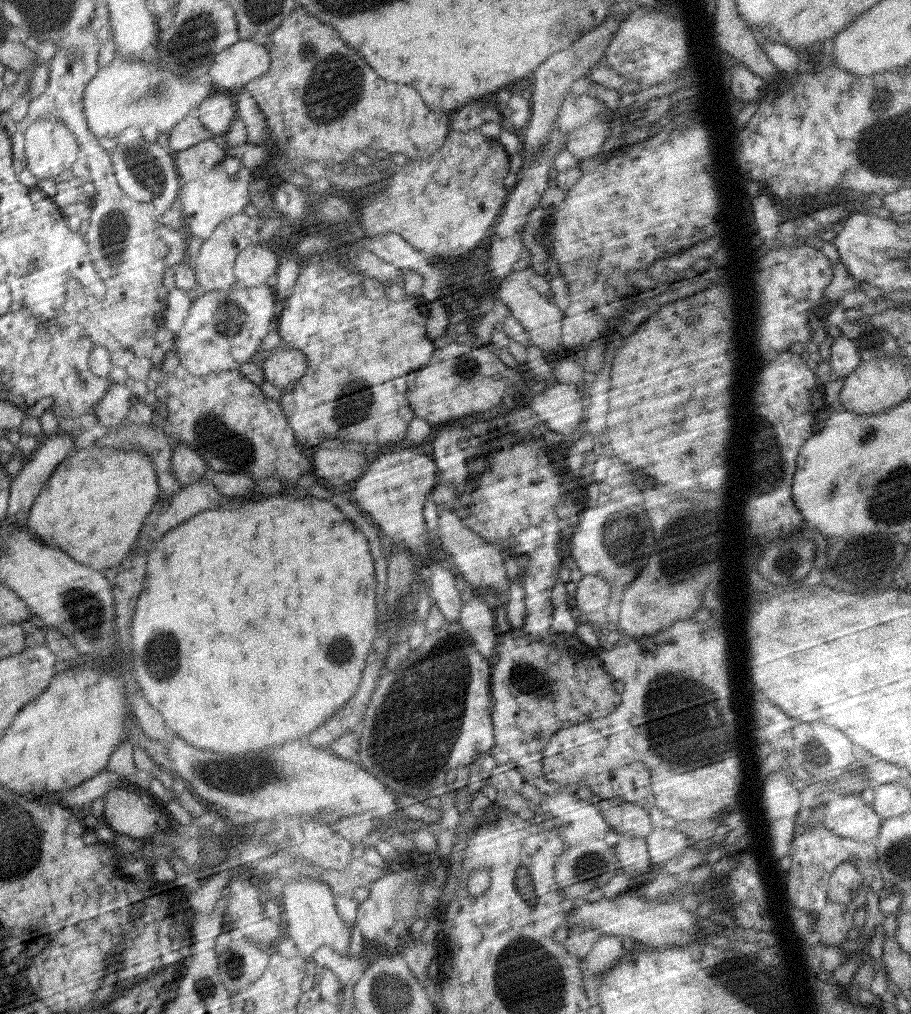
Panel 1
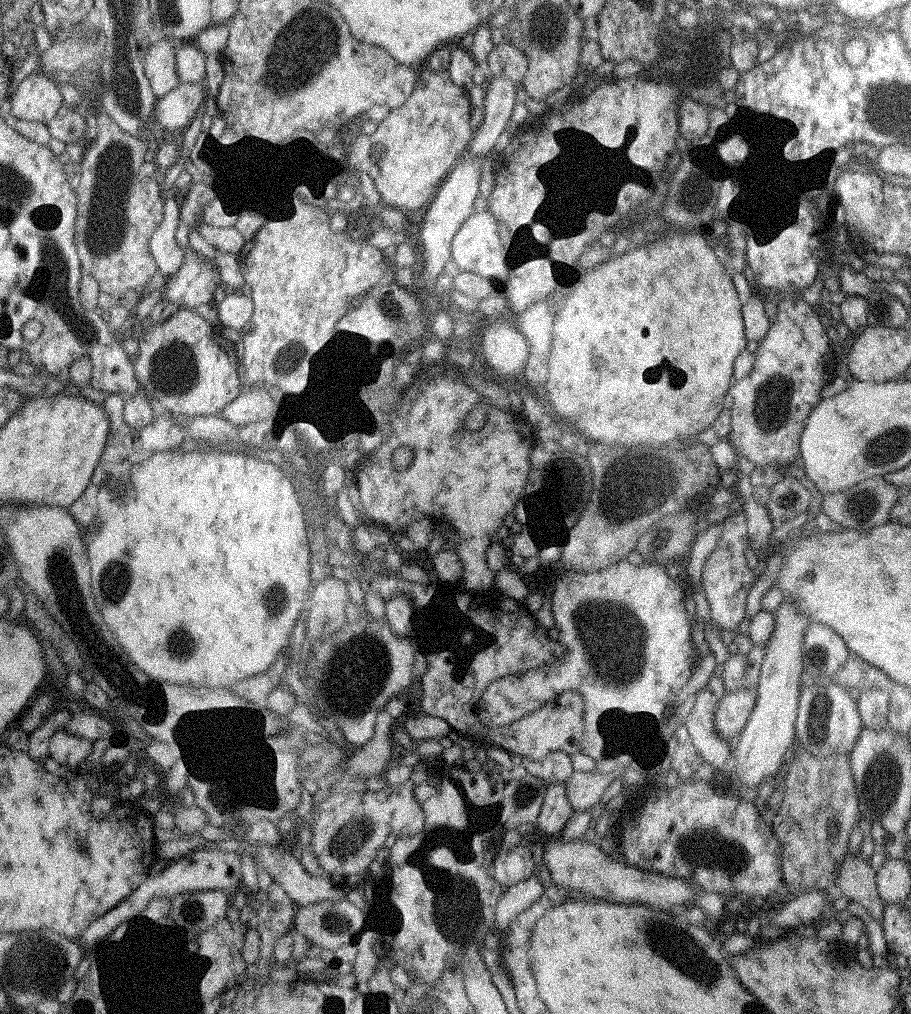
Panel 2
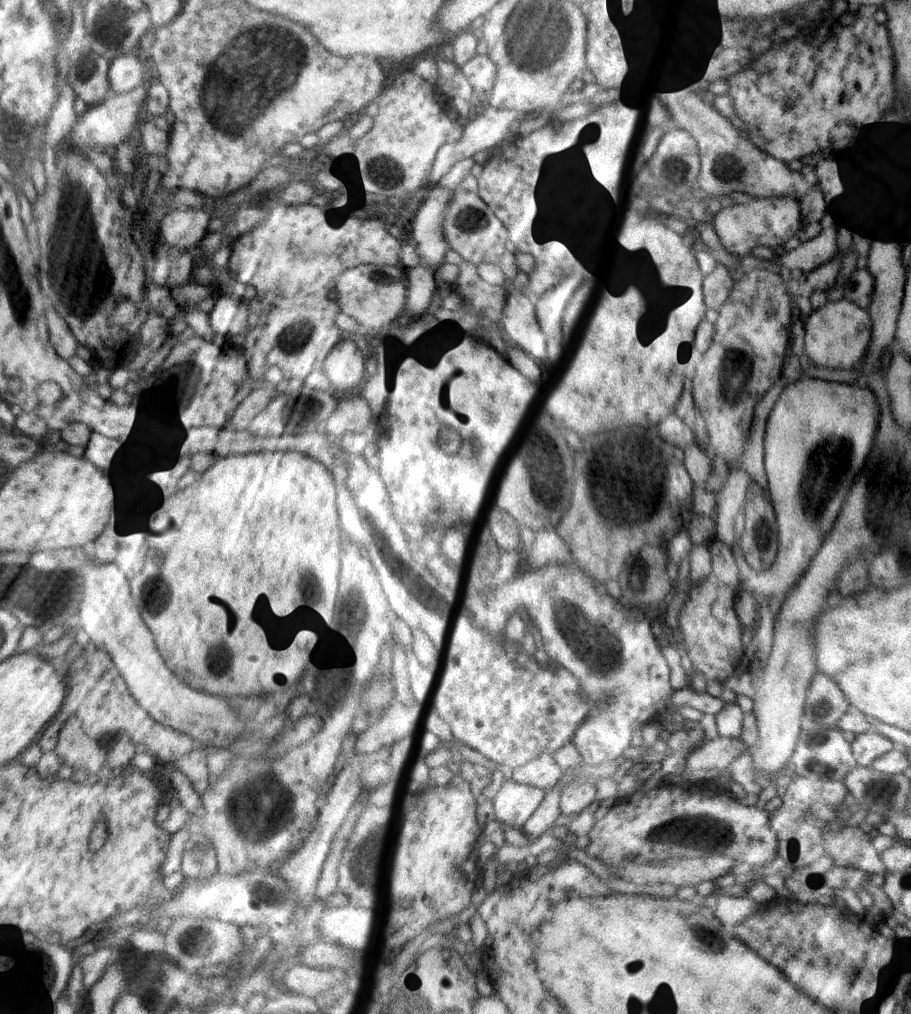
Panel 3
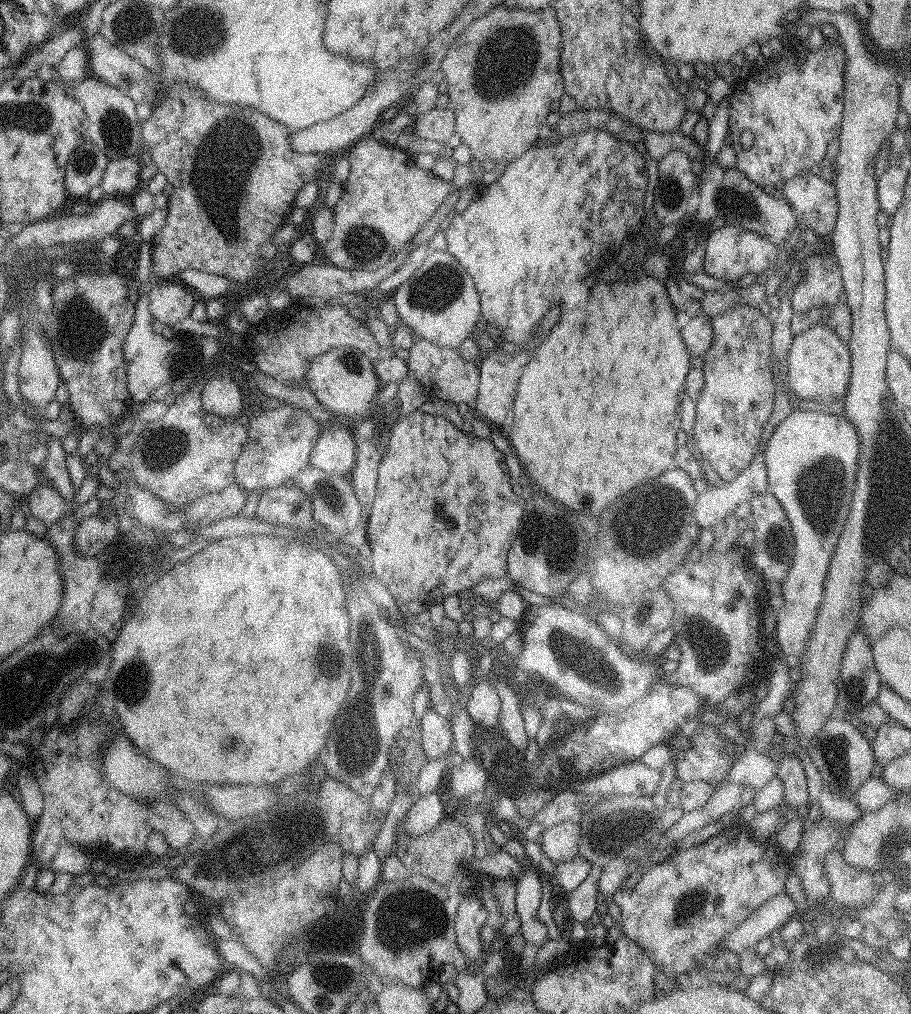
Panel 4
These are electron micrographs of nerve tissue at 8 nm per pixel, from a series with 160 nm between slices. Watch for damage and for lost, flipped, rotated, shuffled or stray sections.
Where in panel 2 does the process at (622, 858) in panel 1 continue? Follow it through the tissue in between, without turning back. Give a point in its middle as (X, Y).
(556, 813)

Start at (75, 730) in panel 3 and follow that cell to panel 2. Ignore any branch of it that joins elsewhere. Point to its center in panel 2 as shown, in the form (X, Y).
(70, 752)

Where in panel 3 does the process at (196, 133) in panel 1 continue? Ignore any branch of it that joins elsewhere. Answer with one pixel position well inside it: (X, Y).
(90, 72)

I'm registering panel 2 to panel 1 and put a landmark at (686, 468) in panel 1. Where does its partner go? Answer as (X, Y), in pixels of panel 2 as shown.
(618, 422)

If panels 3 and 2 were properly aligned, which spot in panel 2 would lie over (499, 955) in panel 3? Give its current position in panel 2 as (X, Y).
(516, 964)

